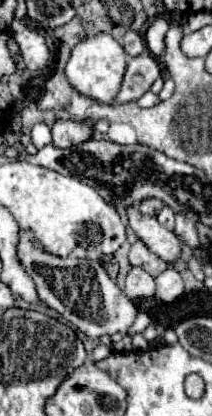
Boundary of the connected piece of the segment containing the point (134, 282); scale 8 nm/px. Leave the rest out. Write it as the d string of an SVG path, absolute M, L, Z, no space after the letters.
M132 267L130 273L128 273L128 277L126 277L126 289L124 289L124 293L130 299L152 299L154 293L156 293L154 277L150 277L140 267Z

